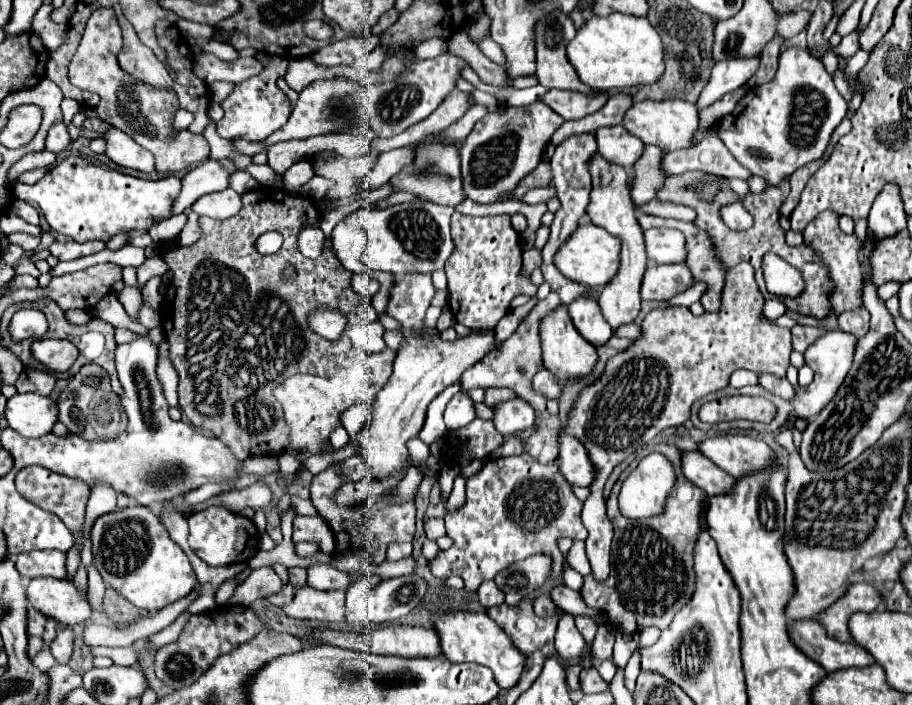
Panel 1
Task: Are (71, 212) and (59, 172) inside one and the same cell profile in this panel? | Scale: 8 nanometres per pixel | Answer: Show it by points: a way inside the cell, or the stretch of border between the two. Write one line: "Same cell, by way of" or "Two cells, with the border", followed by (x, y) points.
Same cell, by way of (69, 190)

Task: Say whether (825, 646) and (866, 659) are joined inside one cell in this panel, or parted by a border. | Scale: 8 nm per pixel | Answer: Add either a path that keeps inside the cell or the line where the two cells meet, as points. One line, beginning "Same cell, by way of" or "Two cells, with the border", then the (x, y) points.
Same cell, by way of (861, 653)

